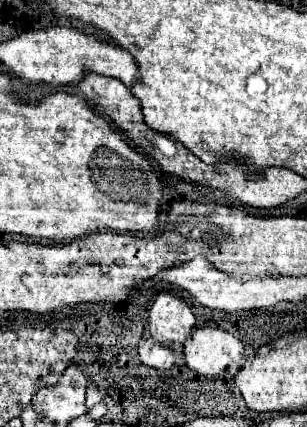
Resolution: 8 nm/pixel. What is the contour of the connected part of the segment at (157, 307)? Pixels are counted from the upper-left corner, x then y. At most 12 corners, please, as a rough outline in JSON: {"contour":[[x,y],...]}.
{"contour":[[160,293],[150,307],[156,341],[184,343],[194,327],[190,305]]}

